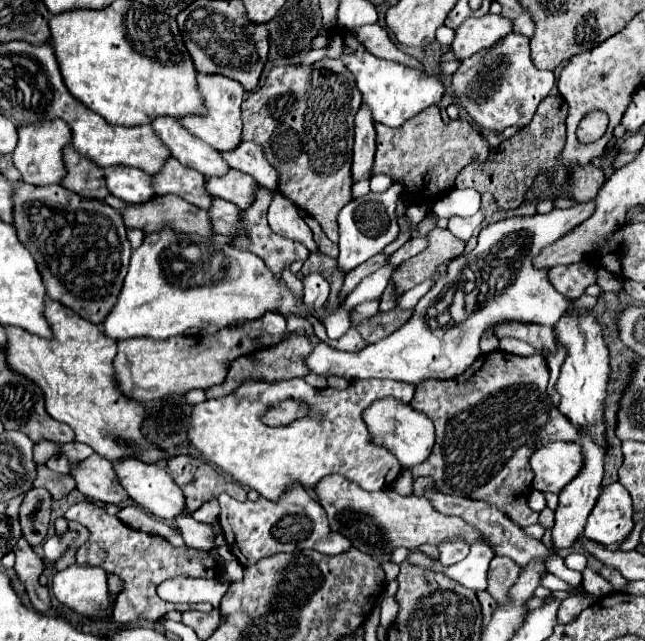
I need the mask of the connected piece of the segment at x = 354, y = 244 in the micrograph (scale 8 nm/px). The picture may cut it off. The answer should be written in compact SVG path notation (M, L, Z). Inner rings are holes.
M391 185L383 193L373 193L369 191L363 197L351 199L337 215L339 221L339 269L349 271L355 269L357 265L365 263L369 257L379 255L389 243L393 243L399 237L399 225L397 225L397 215L395 207L401 197L401 185Z

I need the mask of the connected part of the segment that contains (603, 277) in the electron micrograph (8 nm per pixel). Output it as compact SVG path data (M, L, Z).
M601 267L597 269L596 284L605 292L615 292L623 288L620 277Z

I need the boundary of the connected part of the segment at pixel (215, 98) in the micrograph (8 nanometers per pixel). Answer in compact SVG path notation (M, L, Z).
M197 75L197 83L199 83L199 91L205 97L207 103L207 117L183 117L179 119L179 123L189 129L195 137L203 139L205 143L213 145L217 151L229 151L229 149L237 149L237 145L241 145L241 133L243 133L243 123L241 123L241 103L247 97L247 91L237 85L237 81L227 79L223 75Z

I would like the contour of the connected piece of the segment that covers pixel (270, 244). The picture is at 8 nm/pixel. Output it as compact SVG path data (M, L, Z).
M261 187L261 189L257 191L255 203L253 203L249 209L243 211L243 233L233 239L233 241L235 241L233 245L235 245L237 249L247 249L247 251L259 255L259 257L267 263L267 267L269 267L277 277L281 277L283 267L285 267L285 265L291 265L293 261L305 261L305 259L309 257L309 249L305 249L305 245L301 245L301 243L297 243L297 241L279 237L277 233L273 233L273 231L269 229L269 225L267 225L267 209L269 209L271 199L273 199L273 193L271 193L269 189Z

